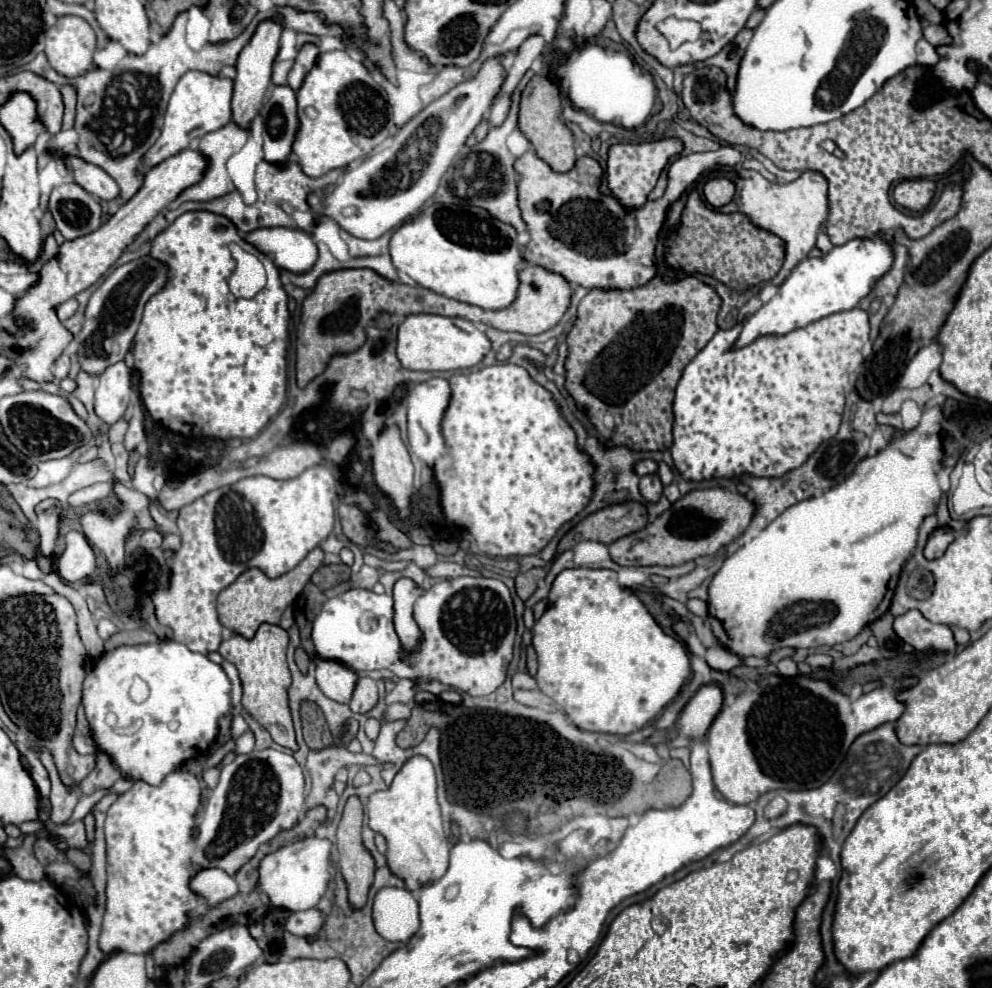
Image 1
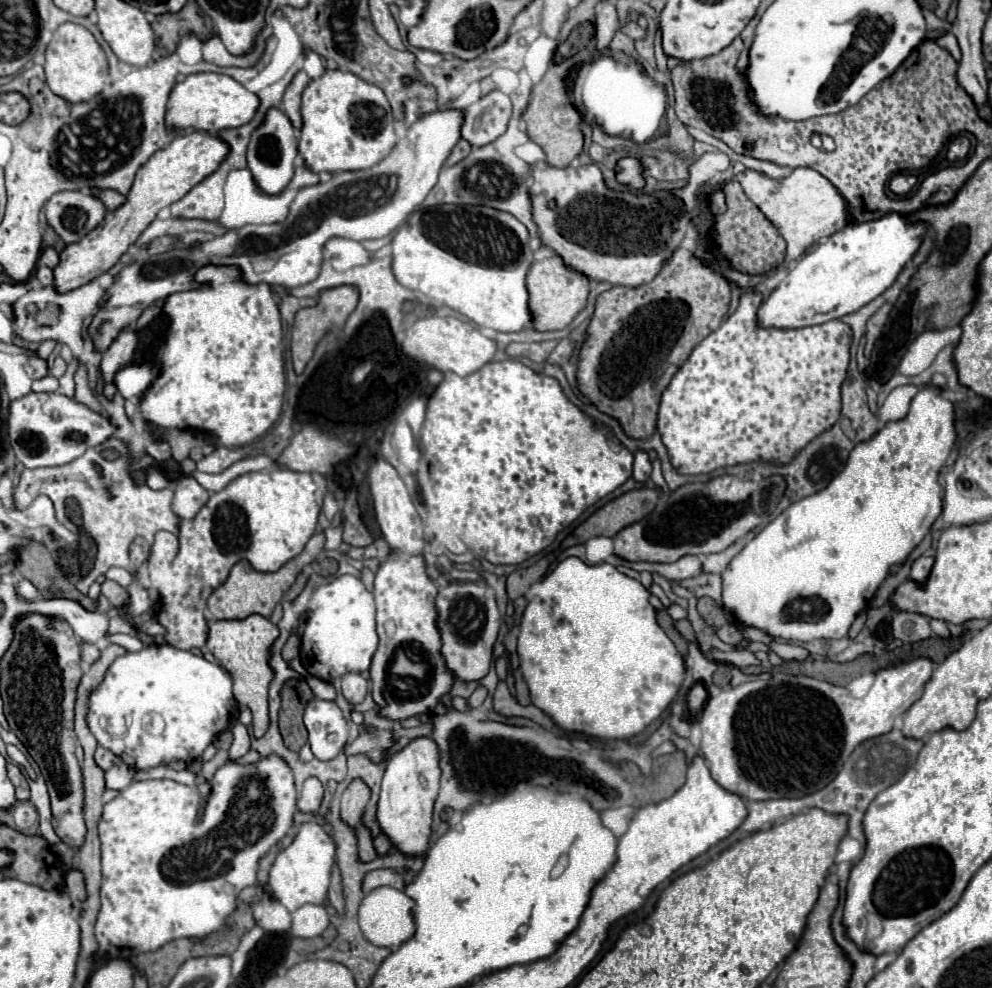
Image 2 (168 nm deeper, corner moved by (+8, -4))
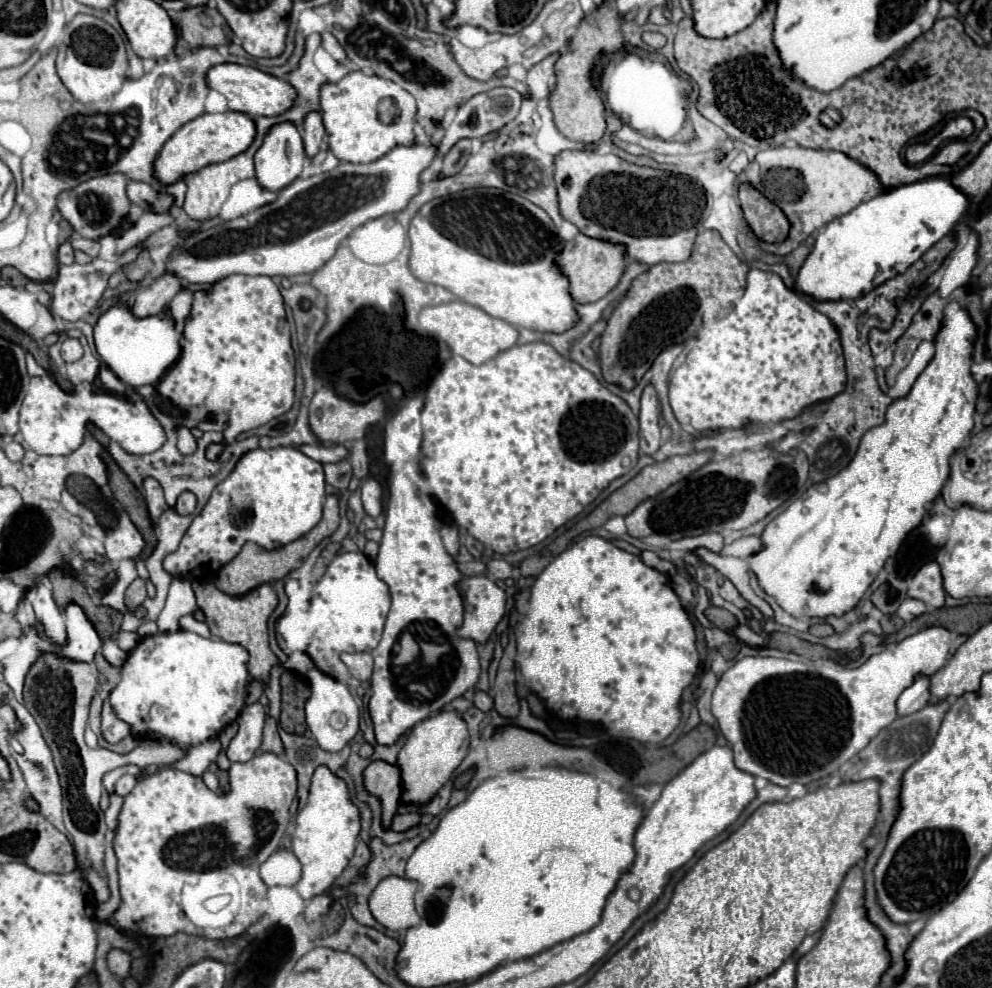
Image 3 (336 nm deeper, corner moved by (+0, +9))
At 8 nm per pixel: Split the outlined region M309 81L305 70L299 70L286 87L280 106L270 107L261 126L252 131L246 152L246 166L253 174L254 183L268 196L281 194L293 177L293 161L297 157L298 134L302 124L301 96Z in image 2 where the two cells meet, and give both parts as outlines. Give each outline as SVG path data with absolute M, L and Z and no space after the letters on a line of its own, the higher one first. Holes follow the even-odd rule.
M299 70L286 87L286 91L283 95L280 109L289 117L291 123L296 129L299 129L302 124L302 118L300 114L301 96L307 84L309 84L310 77L307 76L305 70Z
M280 106L270 107L260 127L252 131L246 152L246 166L253 174L254 183L268 196L278 196L293 177L293 161L297 157L299 129L291 123Z

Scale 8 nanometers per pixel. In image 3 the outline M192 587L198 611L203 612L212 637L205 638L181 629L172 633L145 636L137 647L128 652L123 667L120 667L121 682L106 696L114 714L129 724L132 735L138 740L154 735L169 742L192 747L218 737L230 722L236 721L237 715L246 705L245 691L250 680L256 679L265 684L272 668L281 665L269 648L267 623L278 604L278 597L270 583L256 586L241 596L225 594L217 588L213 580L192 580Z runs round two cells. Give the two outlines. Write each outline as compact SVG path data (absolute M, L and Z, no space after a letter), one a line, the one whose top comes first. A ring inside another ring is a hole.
M192 580L192 587L198 611L203 612L204 621L212 637L224 640L224 642L241 644L250 656L248 669L251 679L262 681L264 684L268 682L272 668L281 665L280 660L269 648L268 640L267 623L278 604L278 597L272 585L261 584L241 596L225 594L217 588L213 580Z
M186 630L145 636L137 647L128 652L123 667L120 667L121 682L106 697L110 700L114 714L129 724L132 735L138 740L154 735L192 747L218 737L230 722L236 721L237 715L246 705L245 691L251 680L249 660L249 653L241 644L224 642L216 637L205 638Z

